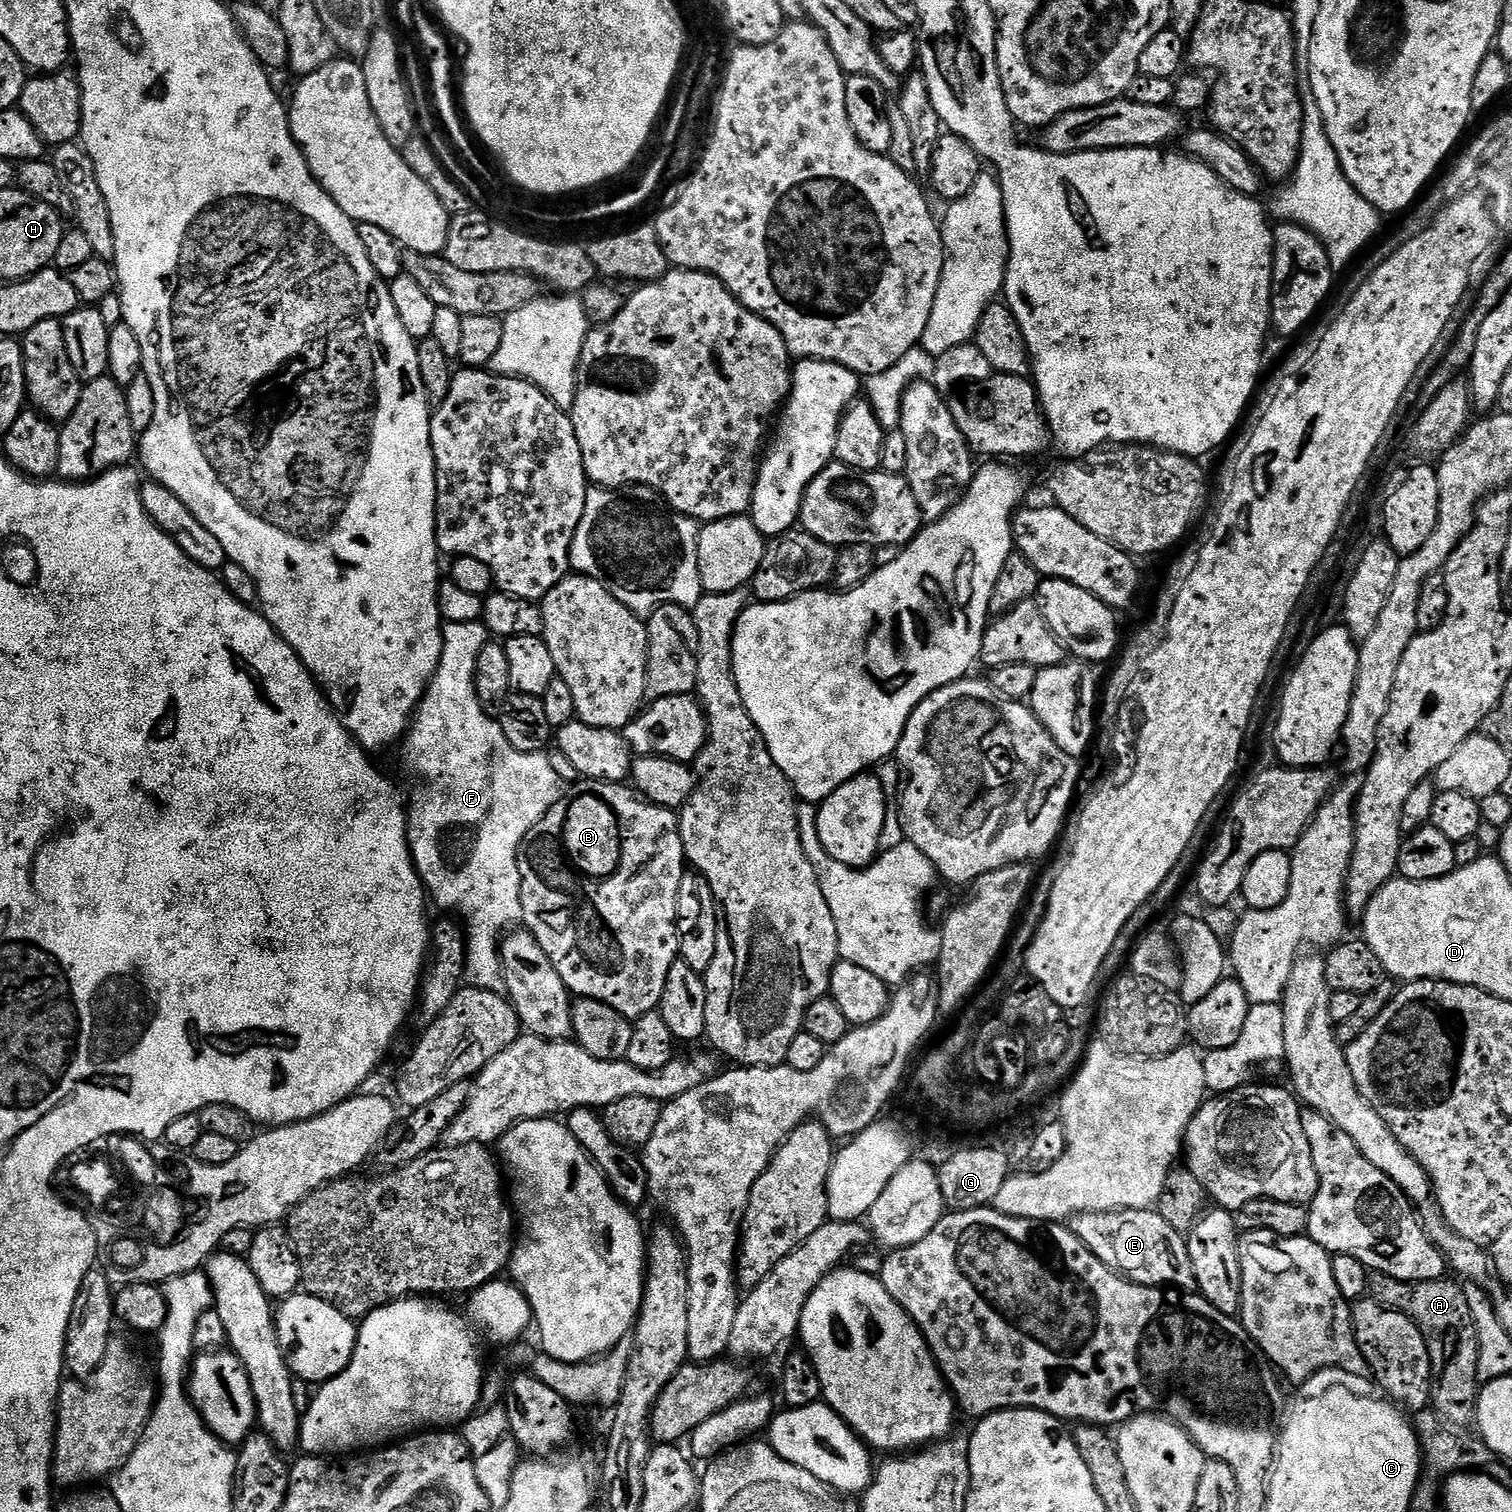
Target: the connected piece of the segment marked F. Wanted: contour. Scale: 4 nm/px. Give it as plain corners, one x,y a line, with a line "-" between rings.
483,622
475,624
444,624
444,645
442,646
442,658
438,662
438,670
434,678
428,683
420,705
416,707
414,719
409,723
407,733
402,741
404,748
404,768
416,779
416,785
412,788
412,804
407,809
408,817
408,849
412,852
412,863
416,865
416,872
424,883
427,895
441,908
441,913
455,914
462,921
462,927
466,937
464,946
464,980
473,988
500,992
504,988
504,971
500,965
500,941
502,937
513,927
512,924
521,919
520,895
522,894
522,874
518,874
518,849
520,843
526,838
530,829
539,822
543,816
549,815
562,795
560,788
560,776
556,768
547,760
544,752
519,752
506,742
506,734
502,734
502,726
499,719
493,718
482,710
482,706
476,697
474,690
474,666
478,662
478,654
482,654
482,646
490,643
490,633

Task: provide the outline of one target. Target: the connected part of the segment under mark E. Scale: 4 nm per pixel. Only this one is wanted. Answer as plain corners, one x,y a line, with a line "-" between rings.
1131,1208
1121,1212
1080,1212
1071,1217
1070,1227
1078,1239
1098,1258
1107,1268
1123,1274
1134,1284
1145,1284
1147,1288
1171,1286
1176,1290
1192,1290
1196,1288
1194,1266
1188,1253
1188,1241
1178,1230
1166,1222
1160,1213
1146,1208

